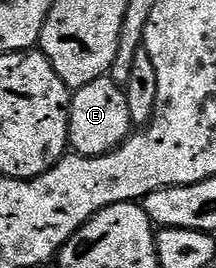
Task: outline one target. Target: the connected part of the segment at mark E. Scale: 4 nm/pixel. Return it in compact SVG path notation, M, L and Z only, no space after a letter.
M112 77L96 79L91 85L83 85L72 92L69 100L69 147L78 155L95 157L116 151L134 130L131 113L127 110L127 97L122 84L116 83Z

